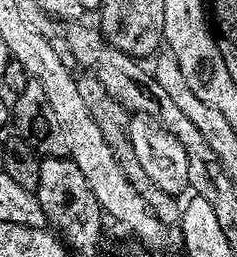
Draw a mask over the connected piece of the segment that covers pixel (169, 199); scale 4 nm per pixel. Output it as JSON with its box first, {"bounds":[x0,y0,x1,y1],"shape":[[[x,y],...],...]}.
{"bounds":[76,72,180,227],"shape":[[[83,72],[81,76],[76,80],[76,91],[80,91],[80,99],[84,99],[84,107],[88,107],[88,115],[92,115],[92,123],[96,123],[96,127],[100,127],[100,135],[104,135],[104,143],[108,143],[108,147],[112,147],[112,155],[116,155],[116,163],[120,163],[120,171],[124,171],[124,179],[128,179],[128,183],[132,183],[132,187],[136,187],[140,199],[144,199],[144,203],[158,216],[164,227],[177,226],[180,218],[180,205],[174,202],[177,201],[175,194],[160,191],[160,187],[156,187],[156,183],[152,183],[152,179],[148,179],[144,167],[140,167],[140,159],[136,159],[136,151],[132,147],[130,138],[131,114],[127,113],[123,105],[116,103],[116,99],[112,95],[108,95],[108,91],[104,87],[104,83],[100,83],[100,79],[96,79],[87,72]]]}

